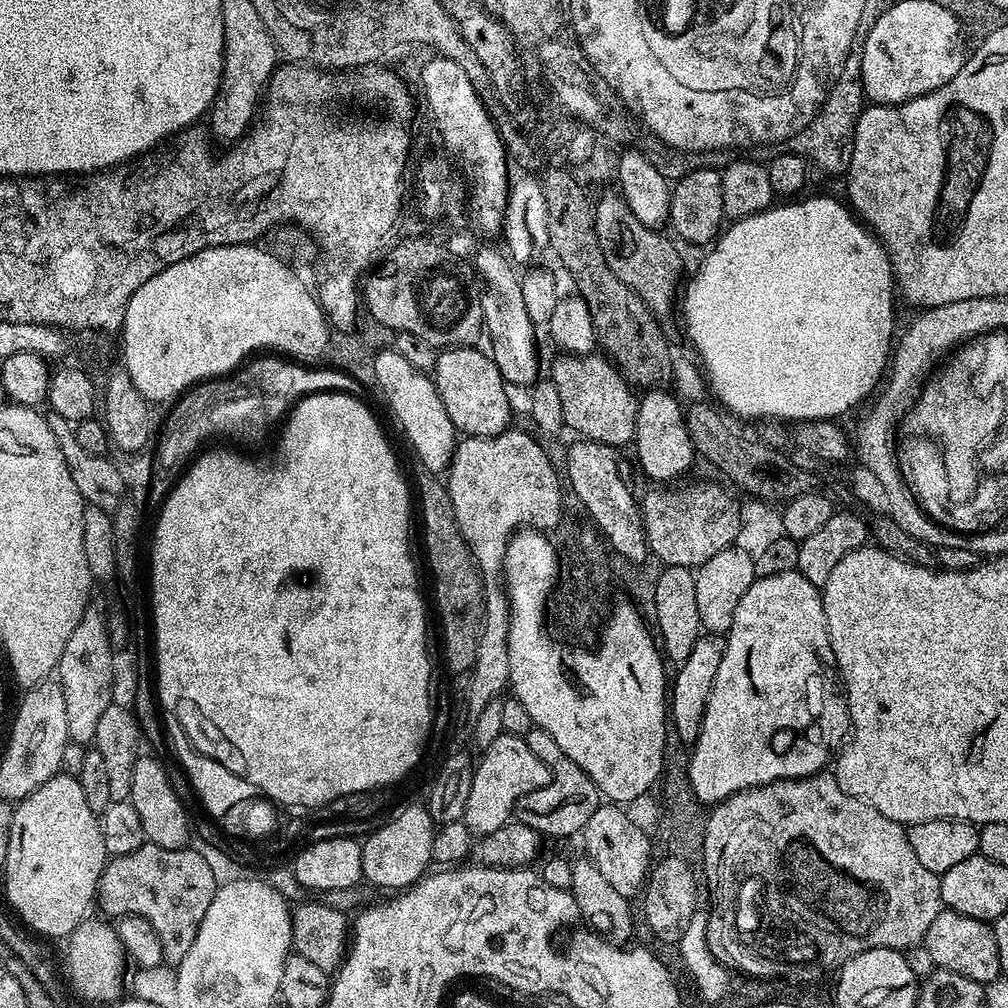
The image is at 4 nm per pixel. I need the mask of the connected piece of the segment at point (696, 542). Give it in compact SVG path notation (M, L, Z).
M692 484L689 488L684 488L681 492L675 492L675 487L664 486L658 490L656 486L645 494L639 501L640 516L644 520L644 529L646 530L646 542L648 547L655 548L653 557L664 556L665 560L670 560L673 564L683 568L693 570L706 563L714 554L722 550L733 547L736 542L736 535L739 532L740 508L738 504L728 497L729 489L727 487L719 488L716 484Z

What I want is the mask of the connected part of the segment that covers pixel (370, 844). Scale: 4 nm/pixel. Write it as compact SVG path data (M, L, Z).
M423 803L408 804L397 816L392 816L381 828L373 827L363 837L362 877L376 888L403 890L415 884L429 871L432 864L430 842L434 842L437 825L433 824L427 807Z

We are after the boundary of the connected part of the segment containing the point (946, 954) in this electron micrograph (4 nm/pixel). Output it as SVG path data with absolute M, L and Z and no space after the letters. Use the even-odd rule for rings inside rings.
M941 910L938 918L930 922L930 930L926 930L923 946L930 952L936 968L962 974L985 986L1001 979L998 942L991 923L975 920L966 914L958 914L951 910Z

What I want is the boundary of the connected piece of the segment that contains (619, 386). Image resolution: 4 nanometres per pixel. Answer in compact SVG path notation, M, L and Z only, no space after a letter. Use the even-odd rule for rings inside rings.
M589 354L579 358L560 358L552 364L550 379L554 386L558 388L559 401L562 402L562 414L564 423L570 429L573 428L577 437L585 440L593 440L599 444L620 444L631 445L636 435L636 406L638 396L630 387L624 375L611 360L600 354Z

